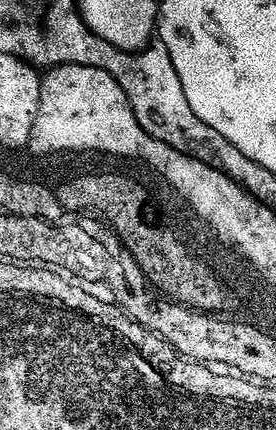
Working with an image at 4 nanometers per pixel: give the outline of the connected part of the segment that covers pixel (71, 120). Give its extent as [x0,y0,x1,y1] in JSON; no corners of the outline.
[33,60,200,190]

